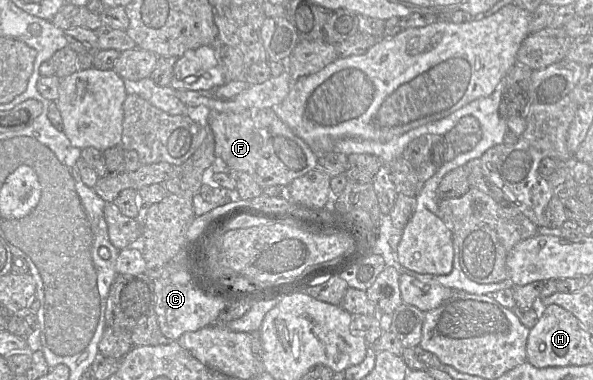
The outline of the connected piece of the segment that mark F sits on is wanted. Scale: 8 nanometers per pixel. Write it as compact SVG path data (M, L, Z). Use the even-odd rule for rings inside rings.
M272 108L239 113L211 111L207 123L215 140L215 156L228 170L248 173L261 187L289 186L293 180L317 167L317 154L279 119Z

